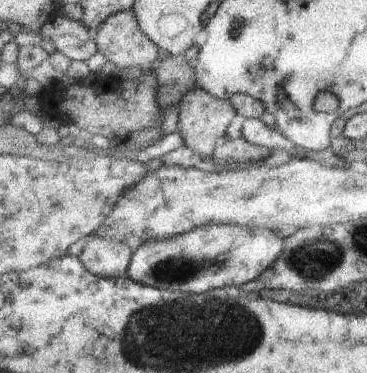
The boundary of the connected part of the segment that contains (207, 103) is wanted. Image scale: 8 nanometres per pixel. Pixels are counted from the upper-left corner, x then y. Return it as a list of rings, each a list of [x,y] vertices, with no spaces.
[[[196,86],[177,105],[179,113],[177,132],[181,132],[185,145],[205,158],[212,158],[218,147],[218,141],[225,137],[227,126],[239,115],[238,110],[229,99],[219,99]]]

